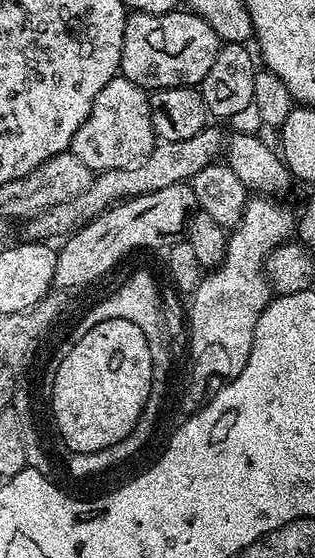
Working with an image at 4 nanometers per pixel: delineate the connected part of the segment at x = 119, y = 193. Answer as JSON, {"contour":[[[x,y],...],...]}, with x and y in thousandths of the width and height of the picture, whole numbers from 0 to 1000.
{"contour":[[[657,226],[606,247],[581,247],[581,254],[543,254],[540,251],[502,254],[479,269],[467,290],[451,290],[444,297],[416,297],[406,305],[340,305],[305,310],[289,333],[276,333],[263,348],[187,369],[162,369],[146,380],[127,380],[117,387],[89,389],[76,396],[83,416],[98,421],[89,425],[117,430],[152,428],[149,423],[190,421],[187,425],[197,425],[387,360],[413,358],[425,351],[479,348],[524,333],[556,333],[559,328],[610,324],[613,315],[632,312],[632,305],[644,305],[657,296],[679,292],[698,281],[689,278],[698,272],[705,278],[717,263],[717,238],[708,240],[676,228]]]}

